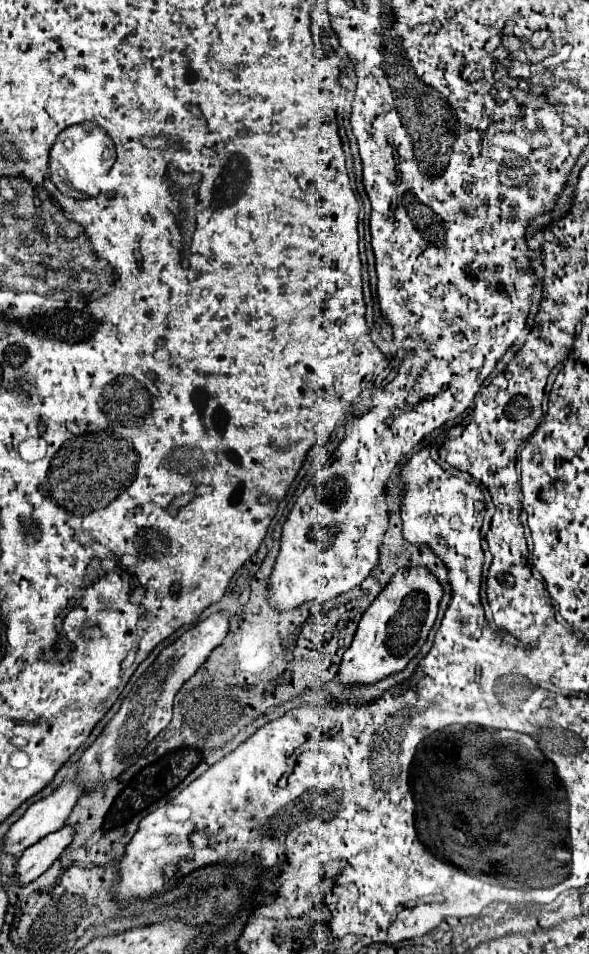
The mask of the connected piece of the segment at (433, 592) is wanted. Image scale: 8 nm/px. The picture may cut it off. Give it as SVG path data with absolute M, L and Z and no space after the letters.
M401 567L363 613L353 643L339 667L341 683L377 683L387 675L403 671L427 641L441 597L443 585L427 567Z

